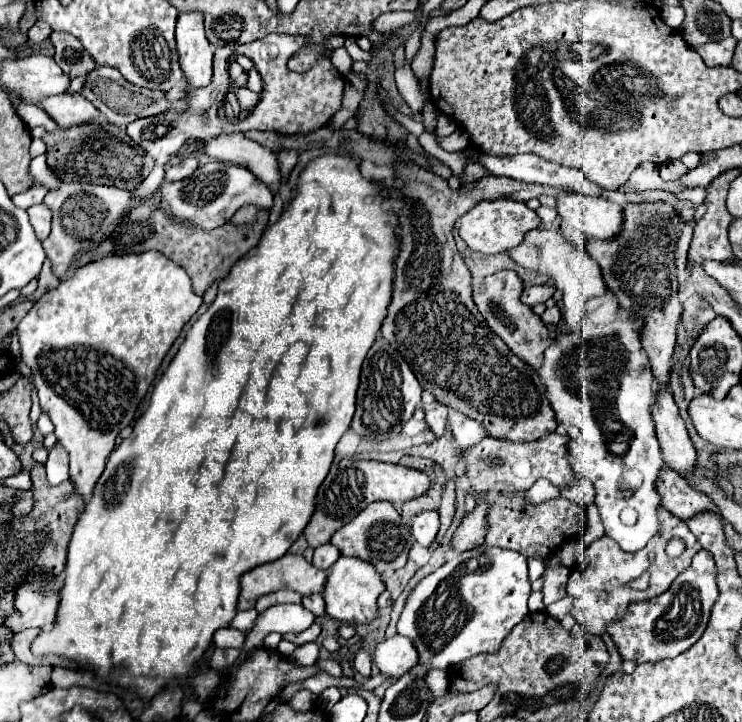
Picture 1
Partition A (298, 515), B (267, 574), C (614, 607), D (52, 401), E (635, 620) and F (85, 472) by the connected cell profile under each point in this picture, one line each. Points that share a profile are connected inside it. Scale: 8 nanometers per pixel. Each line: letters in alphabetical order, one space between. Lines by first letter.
A
B
C
D F
E

